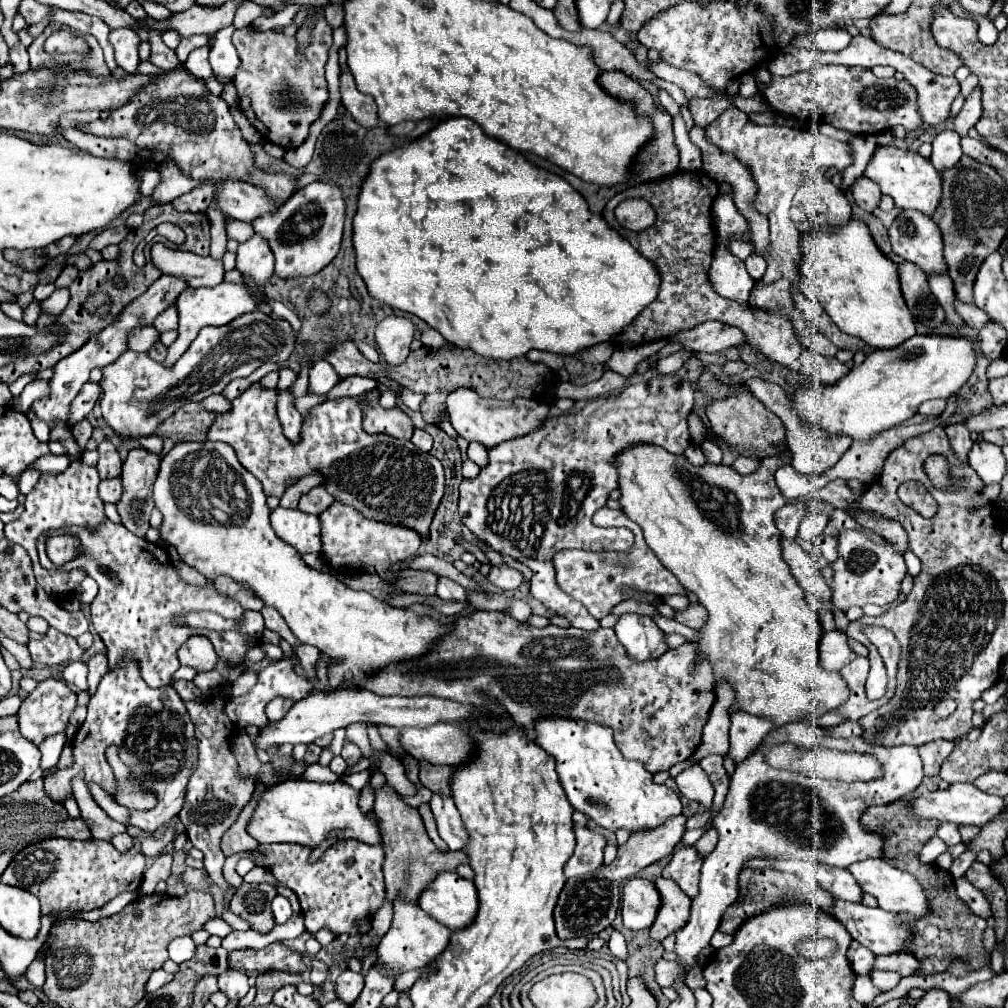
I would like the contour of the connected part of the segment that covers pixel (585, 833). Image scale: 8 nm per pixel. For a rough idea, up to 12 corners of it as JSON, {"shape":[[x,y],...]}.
{"shape":[[575,824],[577,846],[565,866],[567,878],[603,864],[601,832]]}

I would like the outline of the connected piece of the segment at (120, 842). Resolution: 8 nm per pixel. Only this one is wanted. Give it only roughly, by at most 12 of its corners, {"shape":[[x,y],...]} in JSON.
{"shape":[[127,832],[111,838],[113,846],[121,852],[133,846],[133,838]]}

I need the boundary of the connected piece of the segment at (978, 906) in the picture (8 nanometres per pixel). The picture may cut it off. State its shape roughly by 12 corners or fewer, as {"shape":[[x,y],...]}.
{"shape":[[957,878],[959,898],[973,914],[989,914],[989,902],[969,880]]}

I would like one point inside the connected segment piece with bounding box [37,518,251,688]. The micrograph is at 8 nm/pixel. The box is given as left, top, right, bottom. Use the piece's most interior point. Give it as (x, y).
(135, 618)

